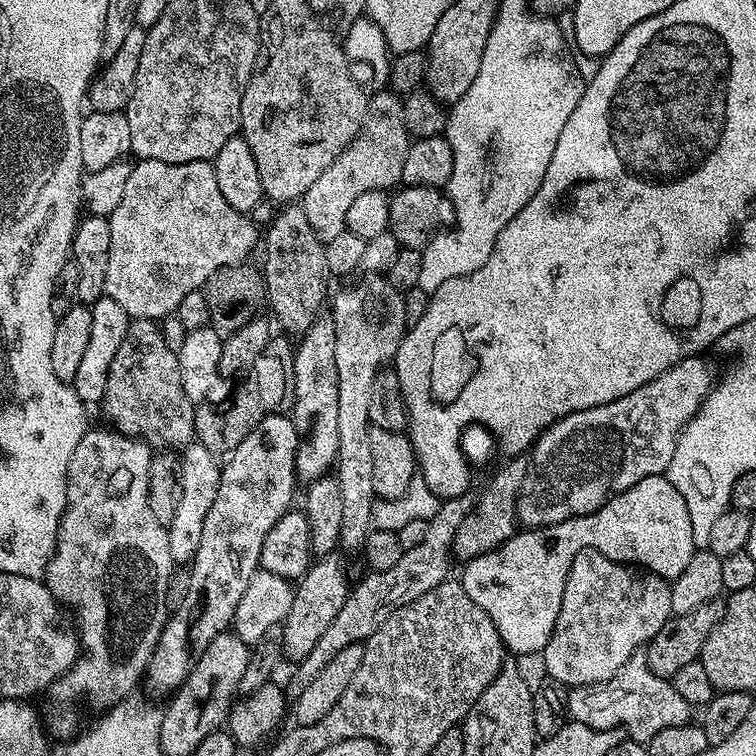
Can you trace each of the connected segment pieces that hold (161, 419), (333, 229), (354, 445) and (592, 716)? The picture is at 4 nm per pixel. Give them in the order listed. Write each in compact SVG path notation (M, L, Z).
M133 319L126 330L126 338L122 338L122 346L118 346L118 354L114 354L114 362L110 362L110 374L106 378L106 390L102 401L104 416L109 425L116 431L143 440L145 444L156 450L180 450L193 443L196 435L194 426L194 404L188 400L183 390L182 373L179 369L177 352L166 346L161 325L154 320Z
M391 90L371 93L364 125L346 150L342 150L342 154L338 154L338 158L318 174L318 178L314 178L310 190L306 190L302 198L306 218L320 240L327 242L345 232L344 223L350 205L361 194L366 194L366 190L388 192L401 183L409 143L410 137L404 125L403 99Z
M364 278L349 288L344 288L336 297L331 297L330 315L334 322L334 362L338 362L338 454L334 475L342 493L342 530L340 548L359 553L363 549L369 532L373 529L372 508L377 502L374 490L374 462L370 451L370 429L374 427L370 418L370 398L376 375L387 369L396 359L398 346L404 340L409 327L404 305L404 293L399 292L387 278Z
M641 650L631 656L621 668L608 680L597 684L577 684L568 694L568 716L575 723L585 724L591 728L623 728L631 739L646 742L670 726L682 726L693 719L694 709L674 690L671 680L656 676L648 665L648 653Z

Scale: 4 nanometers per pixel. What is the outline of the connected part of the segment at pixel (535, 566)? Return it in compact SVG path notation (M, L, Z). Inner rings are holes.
M667 475L647 476L624 492L609 496L601 508L590 514L572 516L545 528L517 531L492 552L467 561L458 579L466 594L486 610L509 653L540 654L558 622L562 590L566 590L572 560L583 548L597 548L604 556L615 553L620 558L628 558L624 556L636 548L635 563L669 582L690 566L690 558L698 551L690 526L690 510L686 510L682 494L678 494Z

